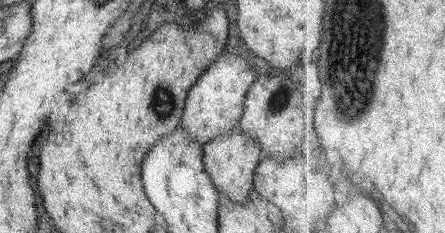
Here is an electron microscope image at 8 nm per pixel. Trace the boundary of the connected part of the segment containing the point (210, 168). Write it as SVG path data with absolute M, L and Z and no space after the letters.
M237 127L229 135L221 135L211 139L203 147L203 165L218 193L231 199L234 203L247 203L251 189L254 188L254 176L257 165L263 158L262 148L255 138L243 133Z

